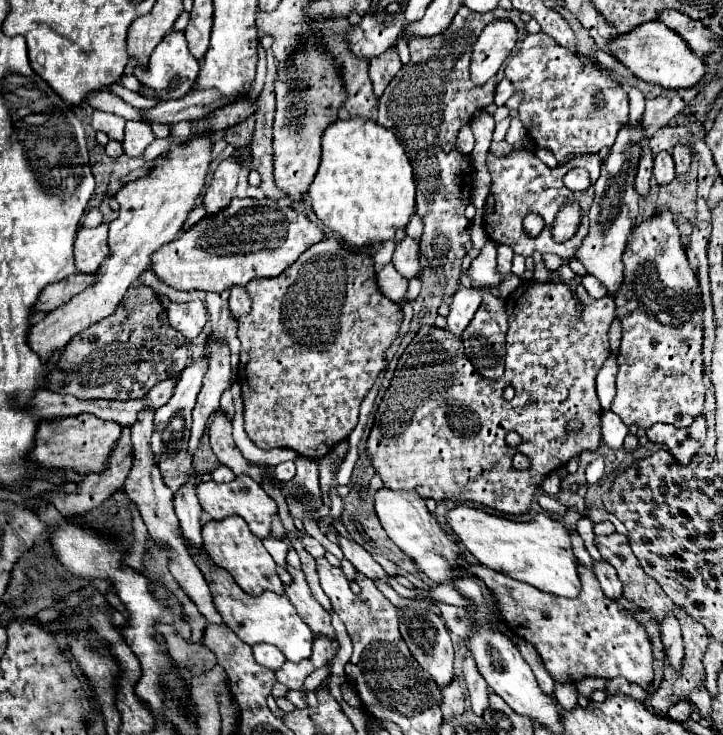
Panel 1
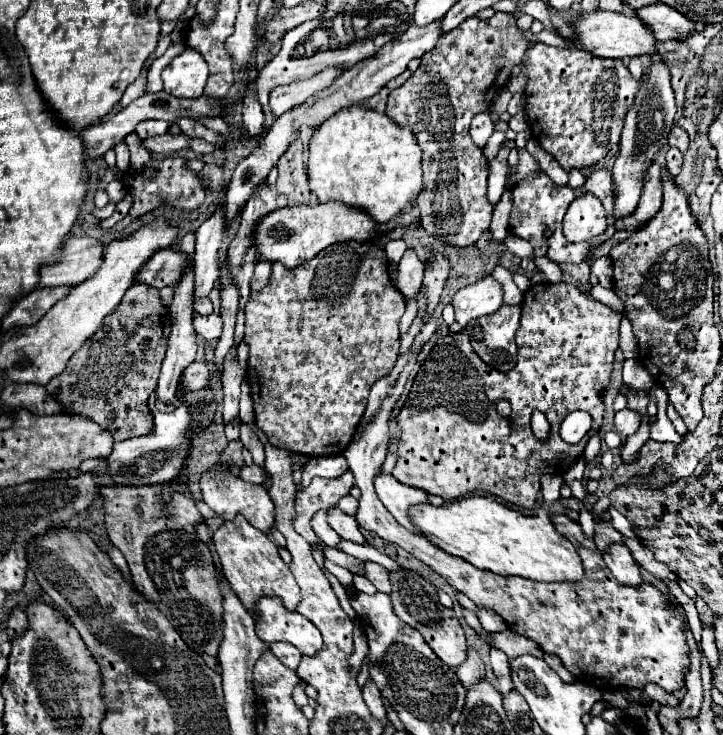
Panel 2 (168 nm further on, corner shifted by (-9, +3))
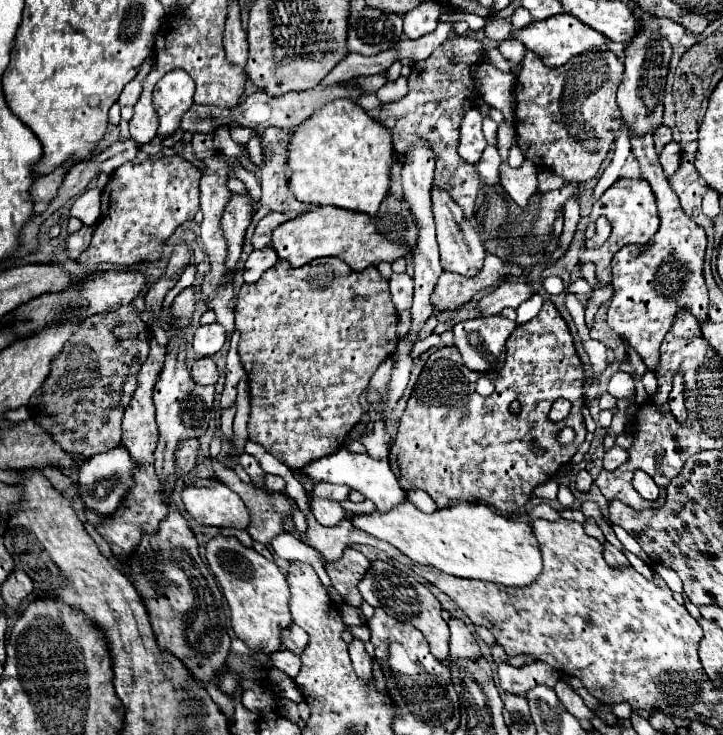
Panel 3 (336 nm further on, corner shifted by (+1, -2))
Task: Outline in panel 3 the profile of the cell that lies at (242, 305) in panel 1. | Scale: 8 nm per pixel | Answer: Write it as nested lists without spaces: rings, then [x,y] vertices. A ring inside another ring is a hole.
[[[271,247],[253,251],[249,255],[249,259],[245,261],[245,269],[243,269],[245,283],[257,283],[259,277],[263,275],[263,271],[267,271],[269,267],[273,267],[275,263],[277,263],[277,253],[273,253]]]

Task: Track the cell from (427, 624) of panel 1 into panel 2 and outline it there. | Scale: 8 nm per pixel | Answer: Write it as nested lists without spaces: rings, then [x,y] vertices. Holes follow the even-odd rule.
[[[391,570],[391,584],[393,584],[393,592],[391,592],[391,600],[393,600],[393,610],[395,614],[415,626],[425,642],[433,648],[433,652],[449,666],[449,668],[455,668],[459,666],[463,660],[465,660],[465,650],[467,650],[467,644],[465,644],[465,632],[461,628],[461,622],[457,618],[457,614],[451,610],[451,608],[445,608],[441,602],[439,602],[439,596],[437,596],[437,590],[431,582],[427,582],[423,576],[419,576],[417,572],[413,570]]]

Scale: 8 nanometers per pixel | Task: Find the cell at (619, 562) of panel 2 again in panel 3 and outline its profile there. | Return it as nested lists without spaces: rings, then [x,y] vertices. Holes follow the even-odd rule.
[[[605,543],[605,545],[603,545],[603,557],[605,557],[607,565],[609,565],[609,567],[613,567],[613,569],[619,569],[619,567],[629,567],[627,557],[625,557],[619,549],[615,549],[611,543]]]

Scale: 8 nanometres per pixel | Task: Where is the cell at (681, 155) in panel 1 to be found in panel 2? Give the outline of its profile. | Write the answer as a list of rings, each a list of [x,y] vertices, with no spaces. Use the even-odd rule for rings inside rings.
[[[673,126],[671,132],[669,132],[669,138],[667,138],[669,146],[677,146],[681,152],[687,152],[687,146],[689,146],[689,138],[687,138],[687,132],[679,126]]]

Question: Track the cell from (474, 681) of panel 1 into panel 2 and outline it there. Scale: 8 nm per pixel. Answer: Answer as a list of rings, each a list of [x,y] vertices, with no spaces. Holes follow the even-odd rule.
[[[491,648],[491,666],[495,676],[499,678],[499,692],[505,696],[507,692],[513,690],[513,682],[511,682],[511,662],[507,658],[505,652]]]

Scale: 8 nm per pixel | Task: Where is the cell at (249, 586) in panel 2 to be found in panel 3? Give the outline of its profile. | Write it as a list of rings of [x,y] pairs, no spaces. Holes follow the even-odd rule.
[[[213,537],[207,545],[207,561],[223,587],[223,595],[231,609],[231,625],[235,635],[253,645],[253,649],[261,649],[265,653],[273,653],[279,649],[281,639],[279,633],[283,627],[291,625],[289,617],[289,585],[285,575],[273,561],[267,561],[253,547],[245,547],[237,537]]]

